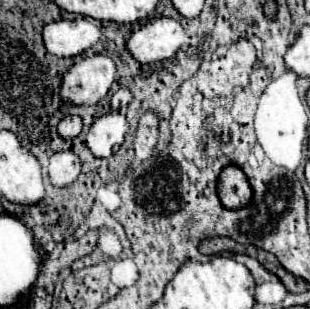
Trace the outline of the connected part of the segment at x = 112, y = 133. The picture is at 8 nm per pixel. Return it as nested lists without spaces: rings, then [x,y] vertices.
[[[118,112],[104,114],[92,124],[86,136],[86,146],[92,150],[96,158],[110,158],[122,146],[126,130],[128,130],[126,116]]]

